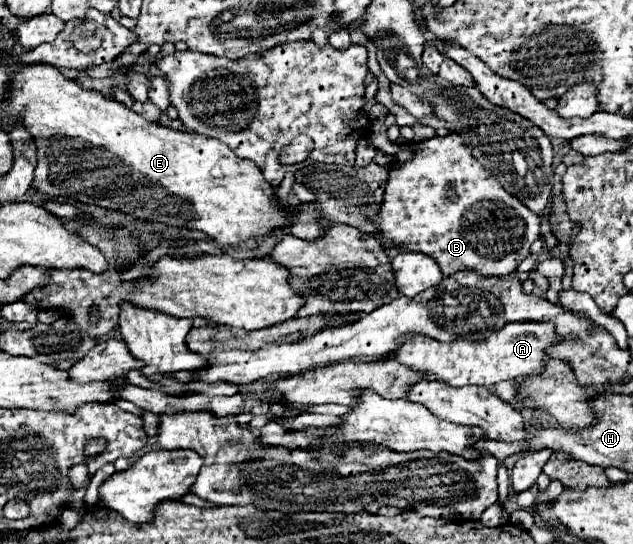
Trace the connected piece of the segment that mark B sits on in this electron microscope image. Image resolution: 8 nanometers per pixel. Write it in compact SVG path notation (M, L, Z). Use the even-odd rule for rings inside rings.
M458 133L432 137L422 143L404 143L400 147L390 167L384 203L376 217L376 225L384 241L392 241L404 251L418 251L436 259L446 277L462 269L472 269L486 277L510 275L516 271L520 261L530 255L530 245L540 237L540 217L504 191L496 177L470 153ZM448 187L458 195L454 203L446 199Z

